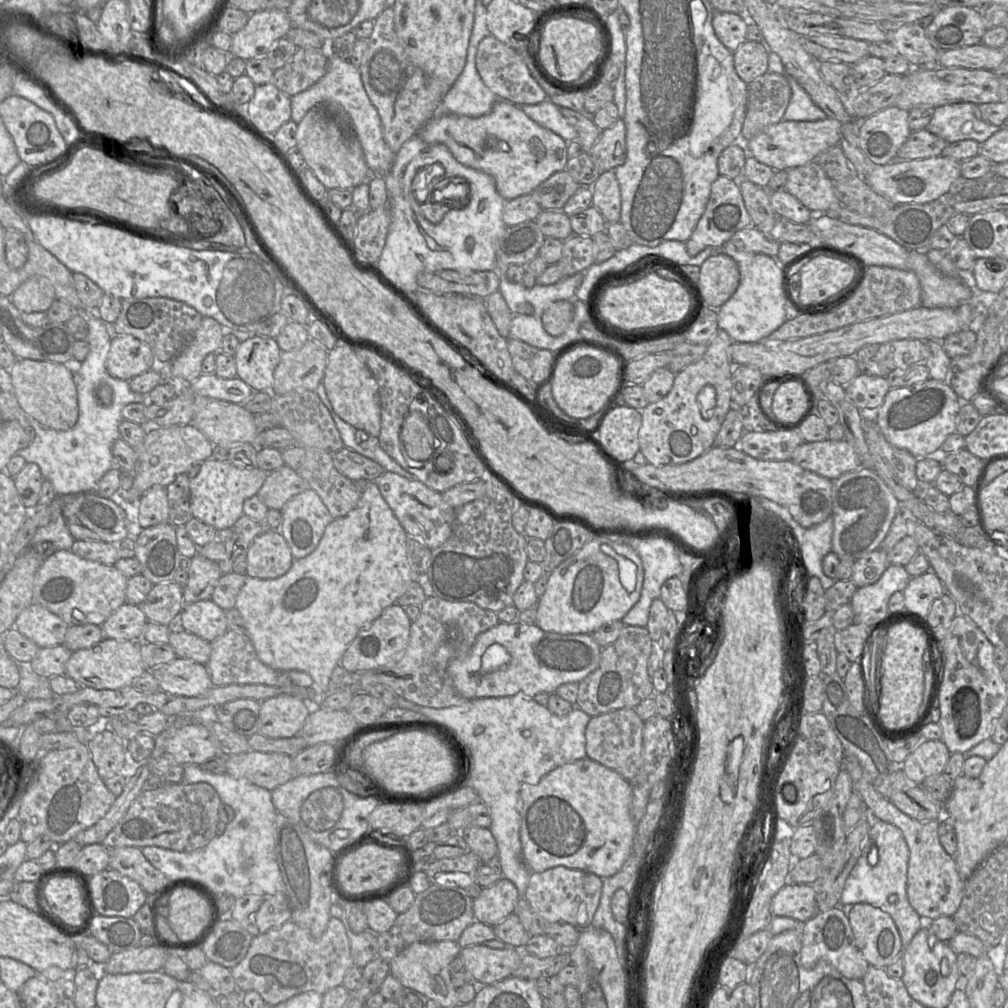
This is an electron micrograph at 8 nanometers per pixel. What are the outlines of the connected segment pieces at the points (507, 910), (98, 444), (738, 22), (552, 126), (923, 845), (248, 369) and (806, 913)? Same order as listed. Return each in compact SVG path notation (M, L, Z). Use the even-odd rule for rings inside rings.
M502 877L491 886L483 888L480 895L473 899L473 914L475 921L493 927L514 912L518 900L519 893L517 888L511 881Z
M88 315L88 336L89 353L85 360L79 364L74 364L72 367L78 398L78 411L79 416L77 424L71 429L66 431L58 431L48 428L29 414L23 411L23 421L26 422L35 430L35 438L30 445L22 450L19 450L16 455L25 459L26 462L35 463L39 466L43 478L52 483L58 495L75 494L85 491L95 491L100 479L104 474L113 466L112 446L113 443L120 438L119 424L122 422L123 417L121 414L122 408L129 403L150 403L149 393L142 394L134 392L130 389L129 381L115 378L109 375L106 369L106 359L110 350L113 332L111 326L105 323L101 318L96 315ZM100 384L108 384L113 390L113 401L110 405L102 405L96 398L95 391Z
M714 11L712 25L722 44L731 52L747 41L748 19L745 15Z
M549 99L535 105L517 105L534 122L554 132L566 142L577 141L578 133Z
M844 750L842 769L849 773L853 792L861 797L870 816L899 828L908 845L907 896L910 905L923 918L952 917L960 907L966 881L961 879L954 857L945 851L939 841L939 820L917 821L909 817L875 789L856 760L847 759Z
M249 337L239 344L234 355L237 377L254 392L270 391L281 354L282 351L275 338Z
M787 882L772 898L770 911L773 916L793 918L801 923L818 912L816 886Z

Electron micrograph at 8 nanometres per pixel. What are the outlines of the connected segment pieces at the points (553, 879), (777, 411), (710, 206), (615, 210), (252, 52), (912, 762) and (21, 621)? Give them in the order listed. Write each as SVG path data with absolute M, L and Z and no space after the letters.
M557 866L543 872L531 872L525 899L533 911L551 923L566 923L577 929L591 926L602 892L602 878L595 874Z
M789 381L778 386L772 399L772 411L768 415L778 425L790 425L797 421L807 407L807 396L801 384Z
M721 176L713 182L706 209L698 221L690 239L685 243L690 256L696 256L705 248L722 247L738 231L752 225L751 217L744 205L740 188L734 180Z
M615 171L601 173L591 190L592 206L600 212L607 224L620 222L621 194Z
M260 9L250 14L246 25L232 36L230 57L237 57L248 61L253 58L266 56L270 48L281 38L285 37L292 28L287 10Z
M923 740L908 755L901 769L906 777L916 783L943 773L950 751L942 740Z
M31 603L20 613L14 628L45 648L63 644L69 625L44 606Z

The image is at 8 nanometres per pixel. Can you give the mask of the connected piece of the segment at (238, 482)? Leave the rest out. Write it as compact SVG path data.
M213 458L203 461L199 473L189 482L193 517L217 530L231 527L244 514L244 502L257 494L268 473L257 467L243 469Z

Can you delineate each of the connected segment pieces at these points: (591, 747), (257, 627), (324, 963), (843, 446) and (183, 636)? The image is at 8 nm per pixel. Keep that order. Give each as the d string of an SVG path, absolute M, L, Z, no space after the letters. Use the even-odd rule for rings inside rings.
M622 708L593 716L585 730L586 754L589 759L619 773L631 784L646 781L643 766L643 729L642 721L634 708Z
M368 481L357 506L346 516L334 519L326 527L317 548L306 557L294 560L286 574L276 579L247 576L236 598L235 608L245 620L247 635L258 658L278 671L308 673L326 696L332 689L331 674L352 641L385 608L395 604L418 576L408 559L407 537L375 481Z
M331 917L325 931L319 938L313 937L308 930L299 927L293 921L288 921L280 927L253 937L244 959L230 970L238 992L256 991L267 1004L275 1006L307 991L324 995L342 984L344 975L352 966L354 964L345 927L339 919Z
M845 439L803 442L794 450L790 460L830 480L862 467L859 456Z
M180 618L177 624L169 625L171 633L169 644L174 649L177 658L186 658L201 664L206 664L211 655L211 642L208 642L190 632L182 630Z

